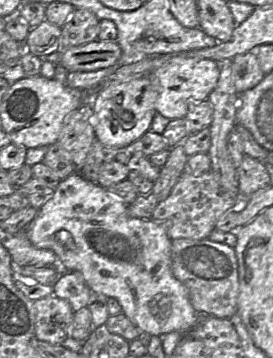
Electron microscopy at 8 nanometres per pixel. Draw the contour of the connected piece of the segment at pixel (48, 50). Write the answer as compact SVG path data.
M44 20L30 29L24 41L26 51L42 57L61 50L61 32L61 27Z

